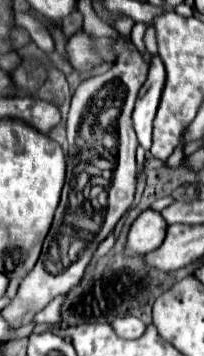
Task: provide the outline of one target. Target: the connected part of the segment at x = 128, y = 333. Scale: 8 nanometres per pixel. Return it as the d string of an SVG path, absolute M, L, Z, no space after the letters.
M135 316L117 318L117 320L113 320L111 326L115 328L115 332L117 332L121 338L141 338L143 332L145 332L145 324L143 324L141 320L137 320Z

